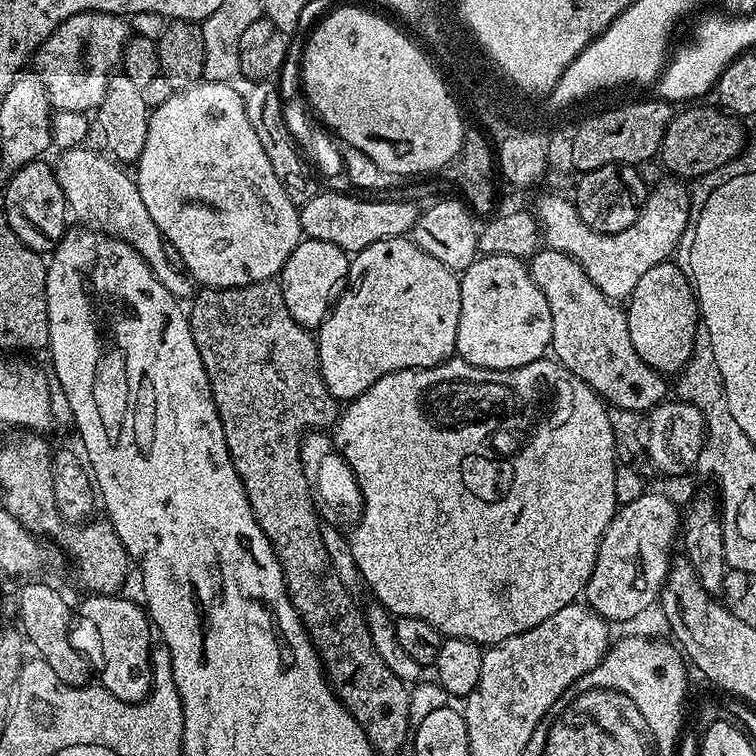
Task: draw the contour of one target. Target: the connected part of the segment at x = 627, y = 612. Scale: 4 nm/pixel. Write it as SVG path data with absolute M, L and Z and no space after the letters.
M645 491L643 496L634 498L634 502L617 507L610 526L606 526L603 538L600 539L598 554L594 562L592 577L584 587L582 596L587 607L593 608L604 620L632 620L640 616L648 607L657 603L660 588L668 577L670 557L673 555L672 543L677 543L678 533L682 528L682 516L660 492Z

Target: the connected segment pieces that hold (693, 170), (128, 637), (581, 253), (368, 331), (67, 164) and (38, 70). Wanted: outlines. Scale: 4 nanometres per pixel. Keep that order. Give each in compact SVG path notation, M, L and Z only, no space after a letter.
M688 106L685 112L677 111L673 115L672 120L666 126L664 137L660 143L660 150L658 153L658 160L665 169L669 168L671 175L676 178L685 178L684 176L691 176L697 178L710 174L719 167L726 166L731 160L745 151L746 135L744 136L744 128L737 117L729 114L727 111L721 110L719 107L713 108L696 108L700 106Z
M88 594L78 608L78 620L96 631L96 644L100 647L100 677L98 683L108 688L114 698L137 704L152 690L152 650L154 624L139 603L127 600L124 594L97 596Z
M660 178L651 185L638 218L634 218L634 226L626 226L626 230L618 230L614 234L590 230L590 226L586 226L586 222L582 222L576 213L575 203L569 197L568 200L564 196L542 197L534 207L534 215L540 221L543 243L574 258L574 262L586 270L586 278L590 278L602 294L617 302L627 301L634 286L638 286L642 279L642 274L647 274L663 260L673 259L694 209L689 189L684 189L679 179L667 179Z
M407 235L391 236L385 240L374 242L351 257L348 265L346 287L337 295L331 312L328 313L328 317L324 319L324 323L318 329L316 349L320 355L320 373L324 379L324 384L337 402L347 402L358 398L366 390L370 390L370 386L374 386L374 382L386 374L406 370L407 368L429 368L435 364L441 364L455 353L459 317L460 276L457 273L446 266L442 266L442 262L438 262L438 258L430 258L430 254L426 254L426 250L419 248Z
M88 147L66 149L54 160L58 186L62 186L64 197L68 199L69 213L75 219L77 216L81 225L107 232L109 236L116 236L126 242L146 261L158 282L170 290L174 299L187 301L193 295L194 281L187 272L170 266L164 249L165 238L158 226L154 226L150 210L146 210L146 205L142 203L142 194L138 194L135 179L129 173L127 176L124 173L127 171L111 156Z
M79 12L66 18L66 22L58 25L54 34L50 34L50 38L46 38L46 42L36 49L34 72L42 78L48 100L55 111L78 111L88 114L99 108L102 98L106 95L106 86L114 75L115 68L112 67L115 64L117 67L124 59L124 48L130 39L128 24L129 21L125 17L113 16L111 12Z

